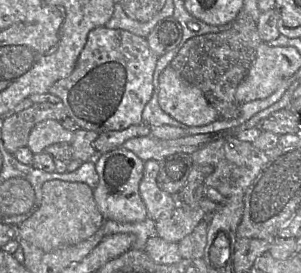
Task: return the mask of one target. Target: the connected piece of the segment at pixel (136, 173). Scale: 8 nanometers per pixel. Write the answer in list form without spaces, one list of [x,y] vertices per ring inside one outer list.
[[[120,147],[107,153],[98,153],[94,158],[94,163],[99,182],[93,190],[93,195],[104,221],[135,223],[148,218],[146,206],[139,191],[139,185],[143,177],[144,161],[133,152]]]

